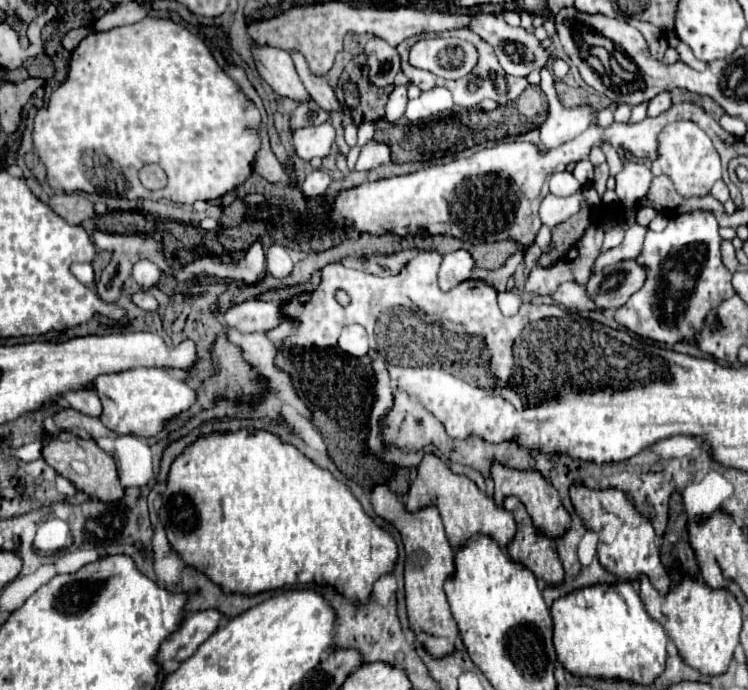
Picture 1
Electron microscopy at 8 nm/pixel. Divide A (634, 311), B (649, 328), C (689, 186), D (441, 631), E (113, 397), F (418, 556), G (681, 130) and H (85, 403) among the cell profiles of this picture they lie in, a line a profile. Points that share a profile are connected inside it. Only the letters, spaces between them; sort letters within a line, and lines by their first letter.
A B
C G
D F
E
H

